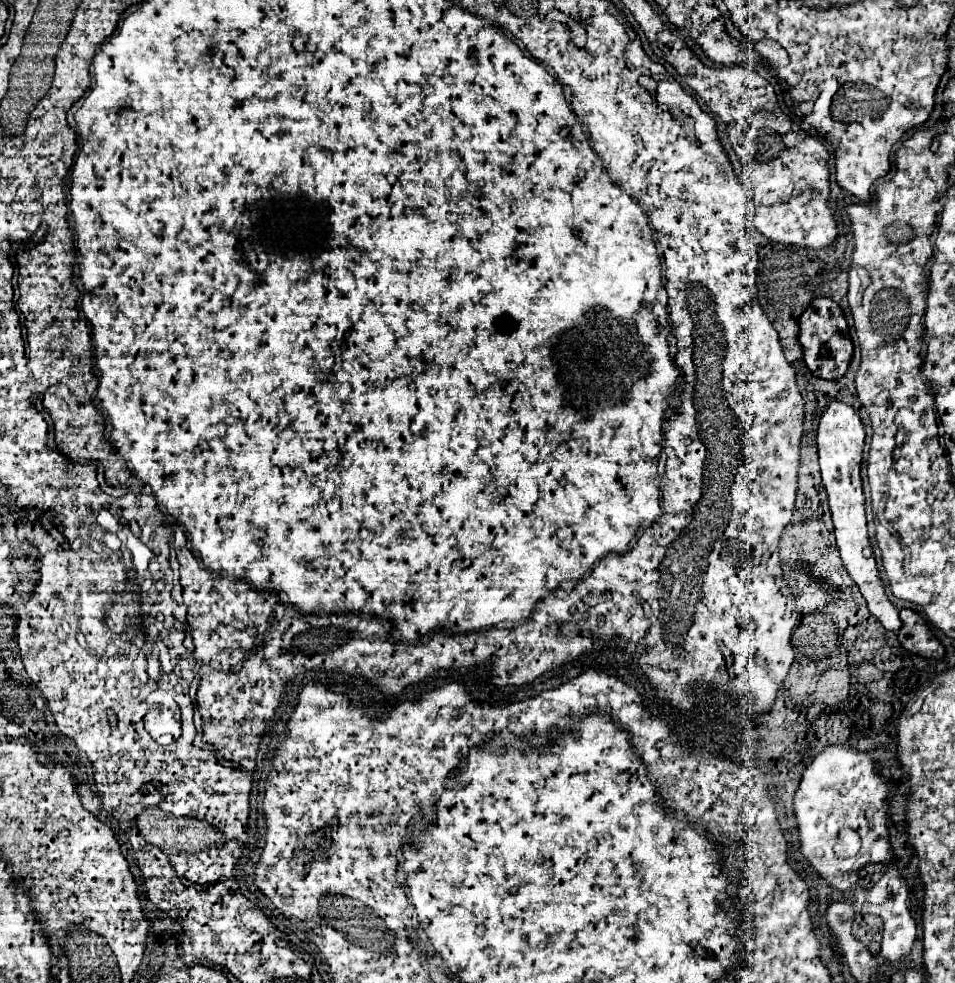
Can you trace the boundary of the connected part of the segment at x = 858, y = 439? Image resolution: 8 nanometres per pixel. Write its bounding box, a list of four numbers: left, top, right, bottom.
[818,402,902,632]

